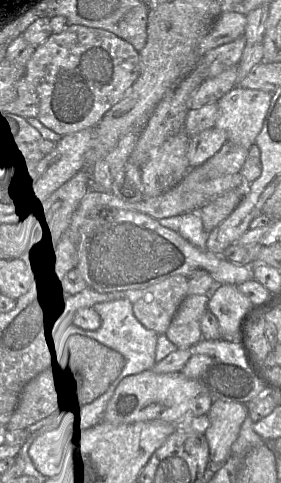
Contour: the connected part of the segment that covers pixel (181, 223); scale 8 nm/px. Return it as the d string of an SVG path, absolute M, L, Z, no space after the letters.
M188 213L158 221L162 227L175 231L198 249L206 249L209 233L205 231L198 213Z

